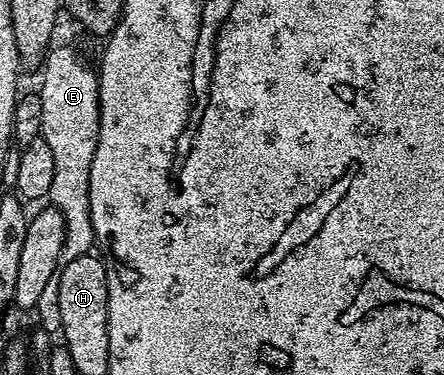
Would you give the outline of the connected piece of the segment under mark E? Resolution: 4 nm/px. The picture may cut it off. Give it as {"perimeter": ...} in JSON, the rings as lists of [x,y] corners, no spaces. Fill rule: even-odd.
{"perimeter":[[[58,45],[49,48],[44,58],[44,78],[38,92],[42,99],[40,137],[54,155],[54,183],[50,183],[47,200],[51,208],[62,211],[66,223],[66,239],[60,256],[63,266],[92,253],[97,244],[90,219],[90,165],[94,163],[94,151],[100,142],[100,82],[95,68],[87,69],[70,46]]]}

